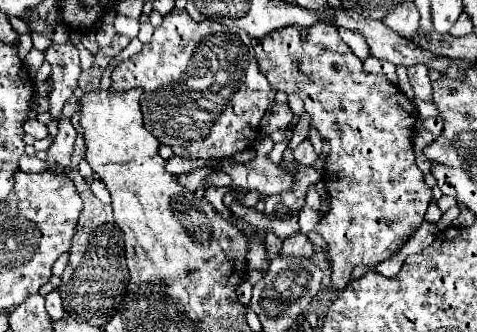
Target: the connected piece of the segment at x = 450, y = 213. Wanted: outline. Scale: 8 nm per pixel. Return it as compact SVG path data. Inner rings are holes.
M456 206L456 207L449 209L446 213L444 213L440 221L436 223L438 230L443 231L449 228L452 222L458 218L460 211L461 210L459 206Z

